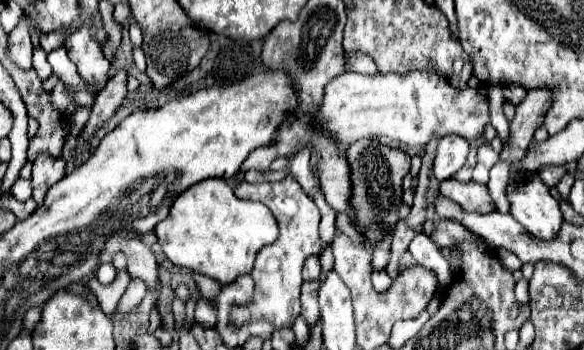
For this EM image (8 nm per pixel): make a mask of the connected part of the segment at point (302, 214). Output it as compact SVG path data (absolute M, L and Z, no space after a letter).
M287 176L281 182L263 182L263 184L249 184L249 182L239 182L235 186L235 196L243 200L257 200L263 202L275 216L279 224L279 240L261 248L255 260L255 268L251 272L251 278L255 282L255 294L251 302L233 306L229 314L229 322L233 328L241 328L249 324L251 320L267 320L273 324L273 328L285 328L293 326L293 322L299 316L299 294L301 294L301 268L307 256L319 254L321 244L319 244L319 208L313 202L311 196L307 196L301 188L301 184L293 178Z

